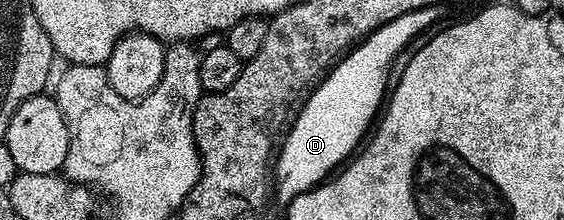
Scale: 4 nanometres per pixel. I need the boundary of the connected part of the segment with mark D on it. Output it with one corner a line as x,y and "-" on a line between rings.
405,17
382,25
373,35
366,37
357,47
352,48
332,68
331,73
320,82
315,93
308,98
308,103
302,109
296,124
292,126
292,132
285,139
284,145
280,148
278,158
274,163
274,195
281,199
281,204
289,204
293,199
303,195
305,191
311,191
313,187
325,182
361,146
362,140
369,134
370,128
373,126
374,120
385,102
386,92
390,87
388,70
391,69
392,62
399,57
400,50
415,35
422,34
428,27
427,21
420,18
424,17

